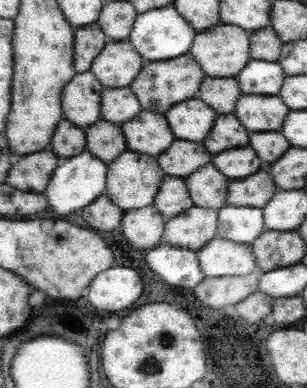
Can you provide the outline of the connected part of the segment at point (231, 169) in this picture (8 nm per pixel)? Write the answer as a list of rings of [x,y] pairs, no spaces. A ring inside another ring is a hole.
[[[250,145],[218,153],[212,162],[218,170],[227,174],[231,181],[254,176],[263,164],[259,154]]]

